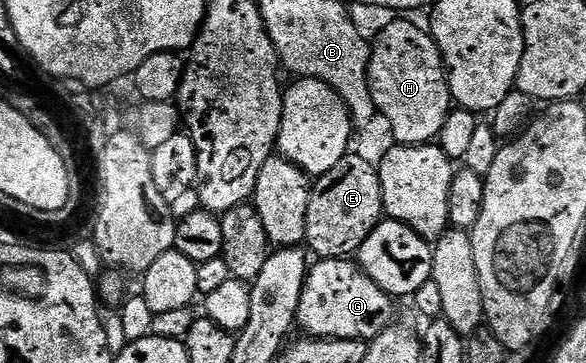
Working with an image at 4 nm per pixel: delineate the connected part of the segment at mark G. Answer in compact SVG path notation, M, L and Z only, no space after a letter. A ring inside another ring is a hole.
M328 257L314 262L307 270L301 303L295 316L298 328L308 337L333 337L336 341L371 340L392 324L392 298L369 275L365 275L354 260Z

